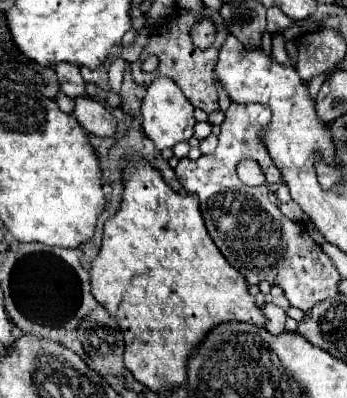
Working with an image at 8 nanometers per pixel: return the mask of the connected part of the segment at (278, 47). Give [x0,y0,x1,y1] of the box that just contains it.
[272,30,291,65]

